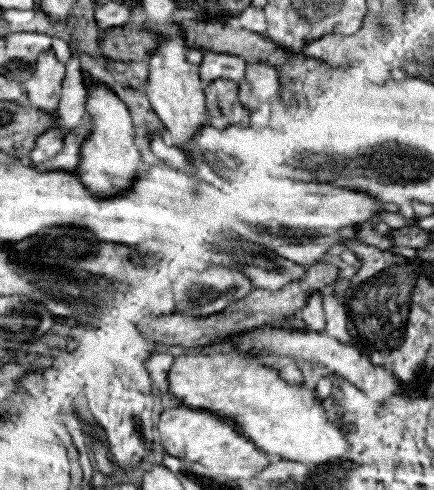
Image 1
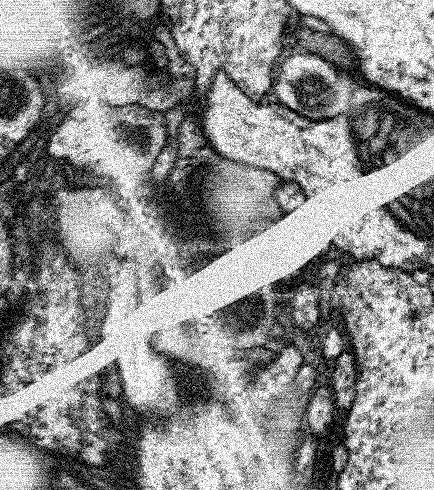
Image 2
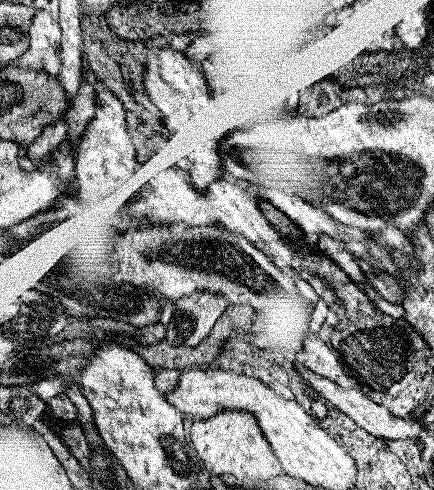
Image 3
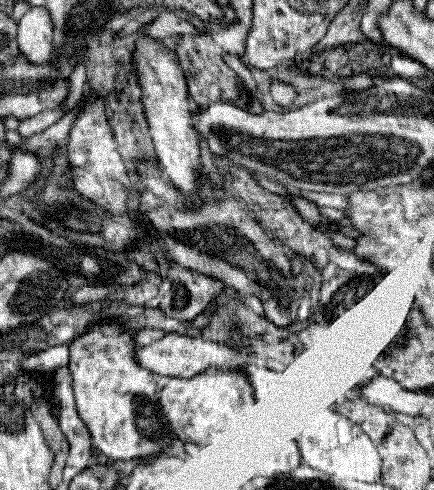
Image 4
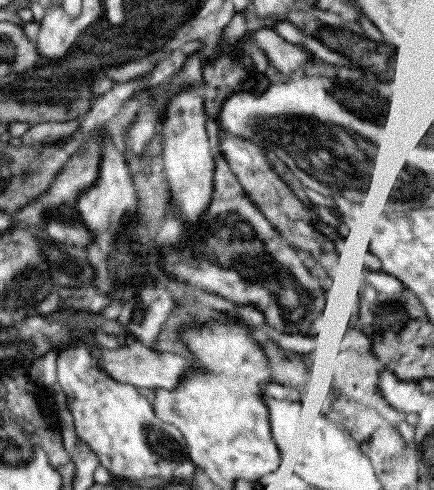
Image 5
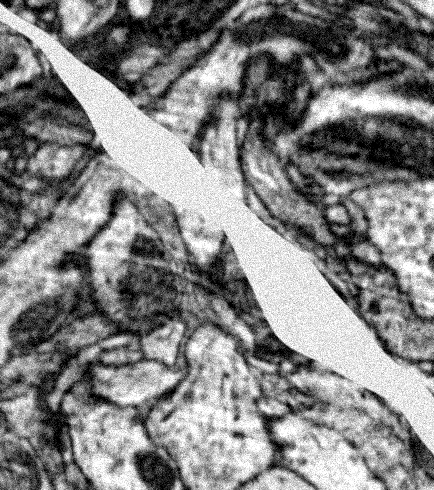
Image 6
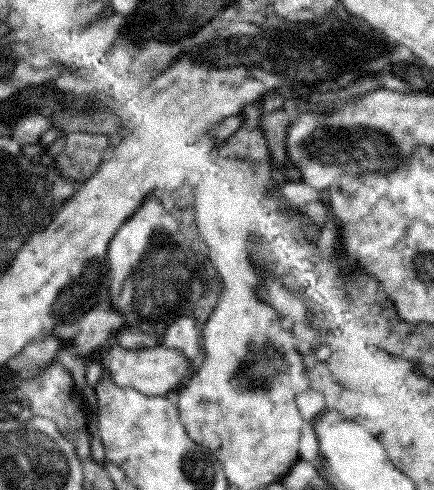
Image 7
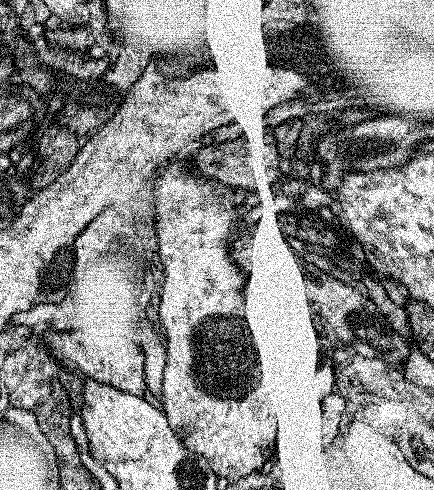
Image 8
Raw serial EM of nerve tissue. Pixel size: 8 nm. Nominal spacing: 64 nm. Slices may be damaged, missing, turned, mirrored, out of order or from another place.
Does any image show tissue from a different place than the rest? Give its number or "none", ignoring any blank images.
2

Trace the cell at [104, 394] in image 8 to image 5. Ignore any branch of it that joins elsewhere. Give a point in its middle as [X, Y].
[116, 419]

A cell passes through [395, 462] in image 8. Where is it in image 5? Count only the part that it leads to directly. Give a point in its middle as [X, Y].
[323, 454]

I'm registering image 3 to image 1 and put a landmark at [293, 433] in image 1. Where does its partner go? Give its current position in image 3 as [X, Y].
[289, 442]

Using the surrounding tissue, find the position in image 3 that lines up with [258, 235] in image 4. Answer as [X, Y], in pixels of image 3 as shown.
[270, 251]

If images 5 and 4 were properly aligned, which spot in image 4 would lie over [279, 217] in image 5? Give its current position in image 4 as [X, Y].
[270, 221]

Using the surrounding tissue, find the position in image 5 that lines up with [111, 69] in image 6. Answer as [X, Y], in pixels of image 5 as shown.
[88, 73]

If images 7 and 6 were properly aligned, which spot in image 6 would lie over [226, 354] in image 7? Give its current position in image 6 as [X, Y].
[199, 367]

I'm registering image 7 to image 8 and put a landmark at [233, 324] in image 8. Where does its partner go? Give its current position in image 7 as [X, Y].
[268, 329]

